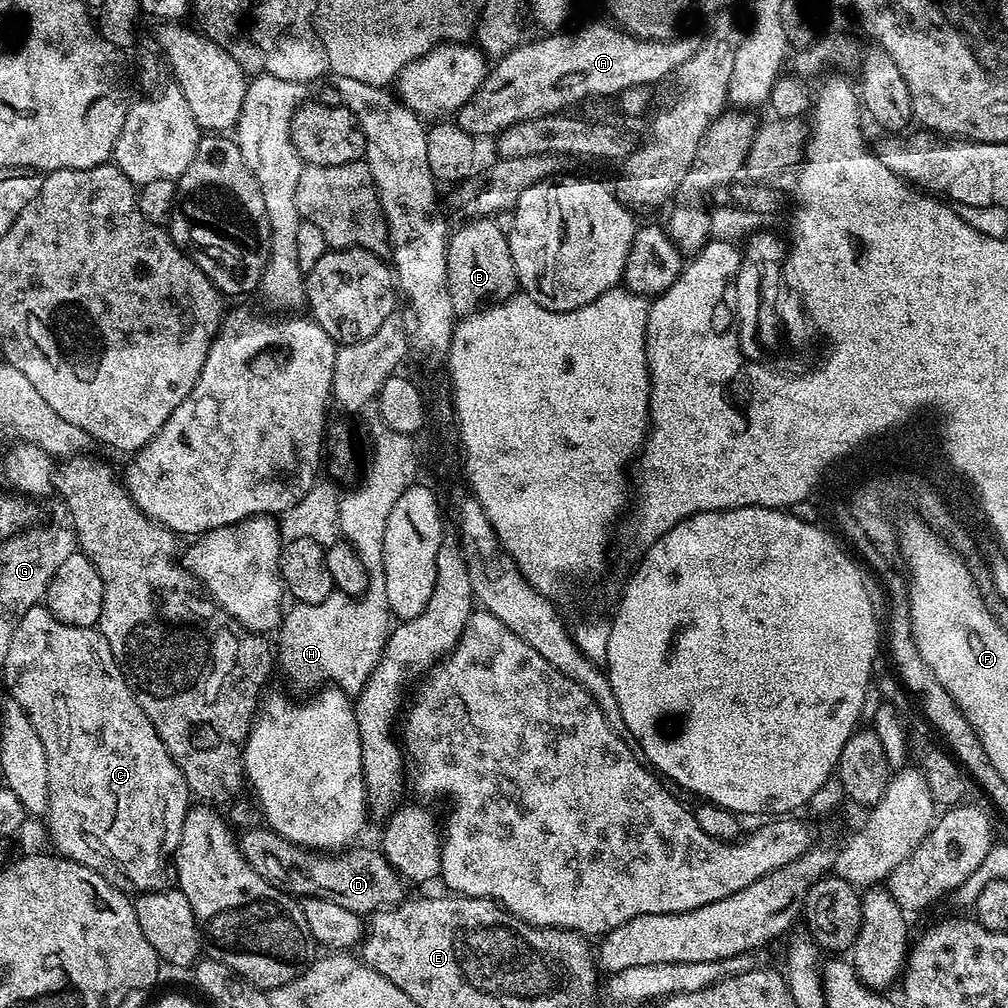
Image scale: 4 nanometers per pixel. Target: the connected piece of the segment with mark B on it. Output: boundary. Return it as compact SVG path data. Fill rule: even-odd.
M472 218L464 223L468 224L462 225L457 232L455 229L448 238L448 289L453 313L460 318L470 316L474 312L483 312L493 304L511 300L518 292L508 238L502 234L502 230L498 230L495 219Z

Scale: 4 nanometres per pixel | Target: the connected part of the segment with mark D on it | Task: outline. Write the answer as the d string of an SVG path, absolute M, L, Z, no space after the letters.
M267 826L248 828L239 837L238 843L246 862L250 862L250 866L258 870L262 878L297 897L317 896L328 902L335 902L346 910L354 910L361 918L398 906L406 899L405 877L396 872L383 851L375 847L353 846L335 854L325 854L320 850L301 848L299 844L282 838Z

